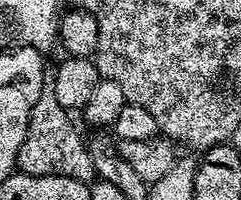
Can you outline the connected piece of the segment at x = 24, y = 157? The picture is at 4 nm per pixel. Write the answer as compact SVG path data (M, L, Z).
M45 79L40 99L32 110L26 139L18 153L17 169L21 173L32 176L62 174L87 184L95 179L89 147L84 140L82 142L71 118L71 113L57 102L53 79Z

